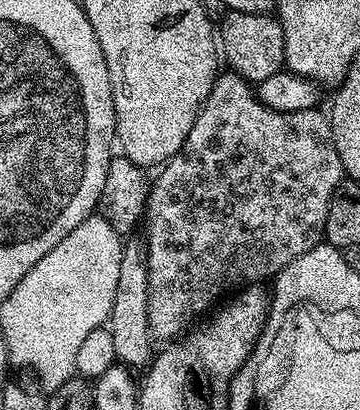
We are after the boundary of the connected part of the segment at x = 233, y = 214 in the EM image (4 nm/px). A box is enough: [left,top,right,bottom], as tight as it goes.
[143,71,343,339]

